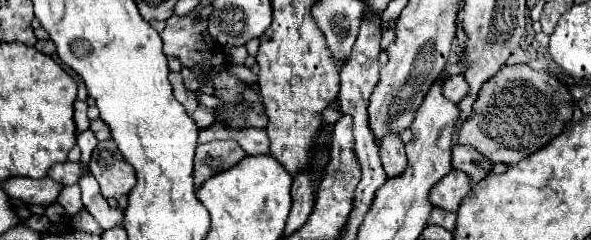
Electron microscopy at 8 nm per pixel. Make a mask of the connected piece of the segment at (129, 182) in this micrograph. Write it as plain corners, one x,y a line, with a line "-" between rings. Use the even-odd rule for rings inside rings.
112,140
98,142
88,166
100,184
100,194
106,200
108,198
118,200
120,196
128,194
136,184
134,168
128,166
128,162
124,162
122,154
118,152

